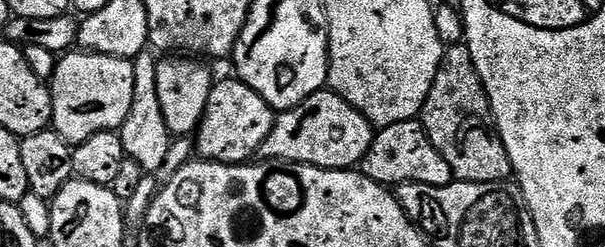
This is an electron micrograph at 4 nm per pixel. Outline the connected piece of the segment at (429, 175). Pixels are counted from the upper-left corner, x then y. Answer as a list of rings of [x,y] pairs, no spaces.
[[[414,119],[386,125],[376,134],[373,146],[363,162],[365,176],[386,187],[399,185],[430,185],[443,187],[453,184],[455,178],[447,159],[431,143],[424,124]]]

